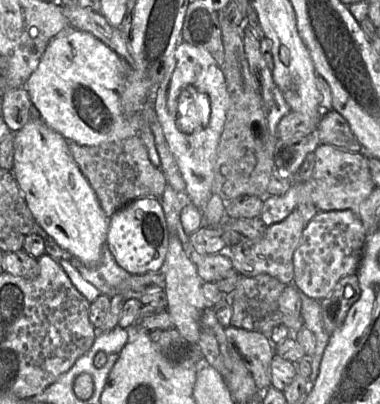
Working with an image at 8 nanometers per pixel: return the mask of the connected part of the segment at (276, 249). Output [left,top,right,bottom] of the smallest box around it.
[227,209,304,285]

